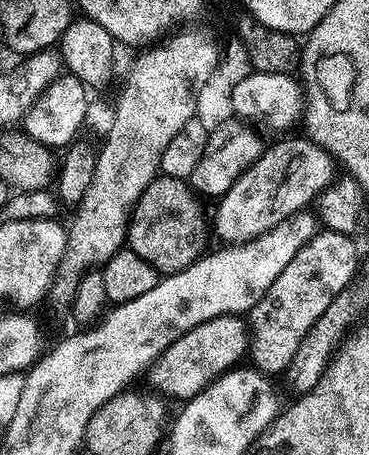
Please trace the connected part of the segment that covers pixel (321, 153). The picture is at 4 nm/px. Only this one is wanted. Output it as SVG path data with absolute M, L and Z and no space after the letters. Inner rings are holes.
M306 136L291 137L288 141L279 141L276 145L268 144L262 155L248 167L242 175L229 187L227 194L218 198L215 209L215 233L221 242L228 246L241 245L245 241L252 241L265 231L277 227L285 219L289 219L294 213L302 213L308 208L307 205L318 199L336 180L337 162L330 157L320 145L314 145Z

